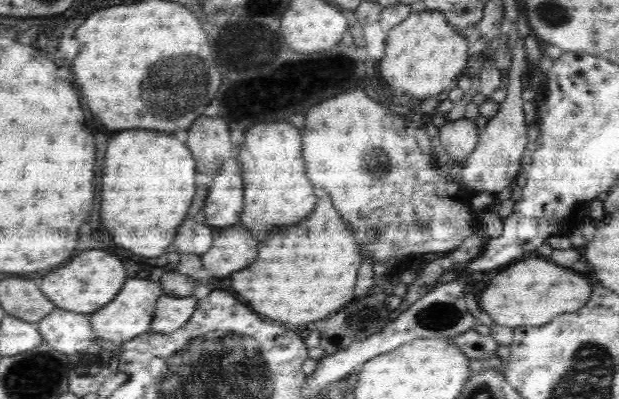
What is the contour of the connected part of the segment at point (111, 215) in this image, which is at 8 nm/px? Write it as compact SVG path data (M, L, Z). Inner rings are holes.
M123 131L109 141L101 179L101 225L117 245L163 259L195 197L195 158L174 133Z

